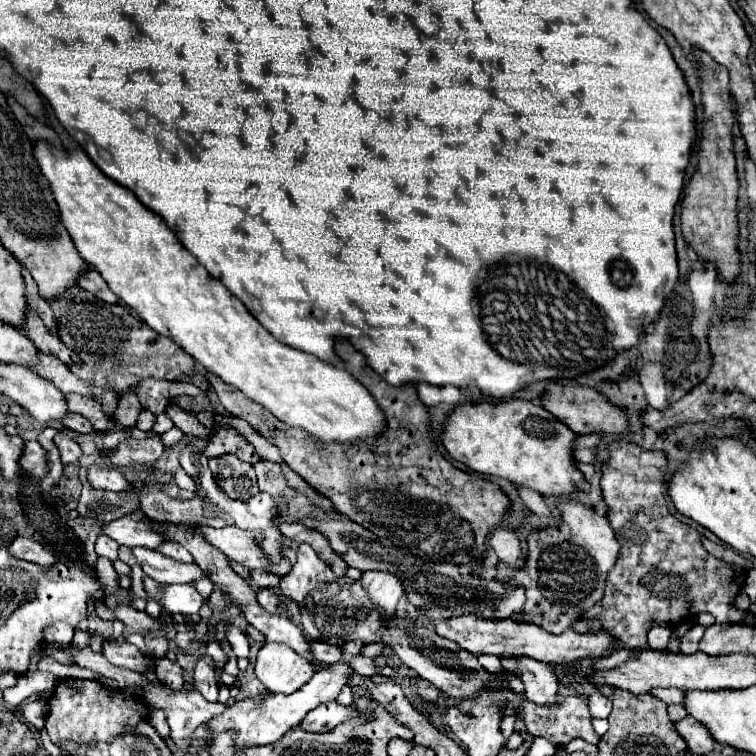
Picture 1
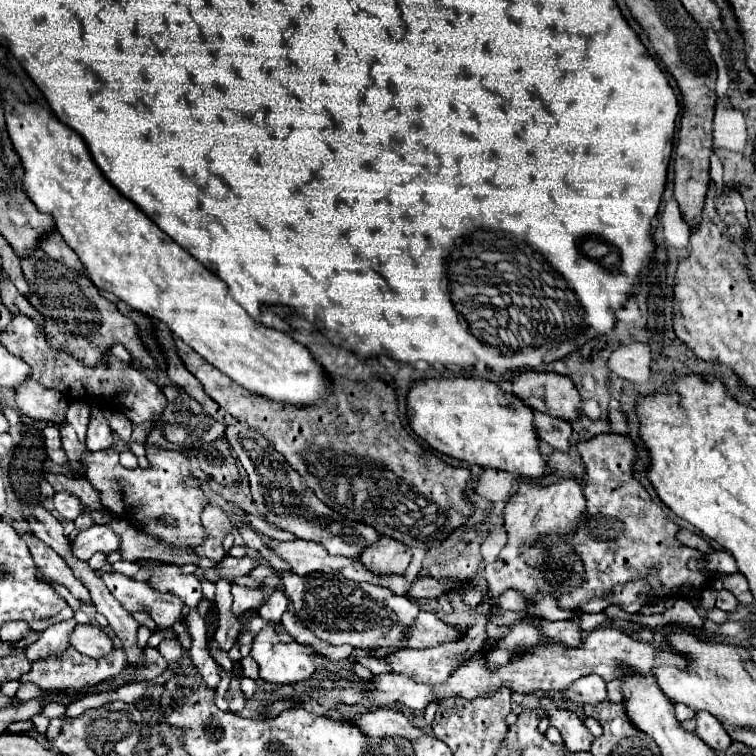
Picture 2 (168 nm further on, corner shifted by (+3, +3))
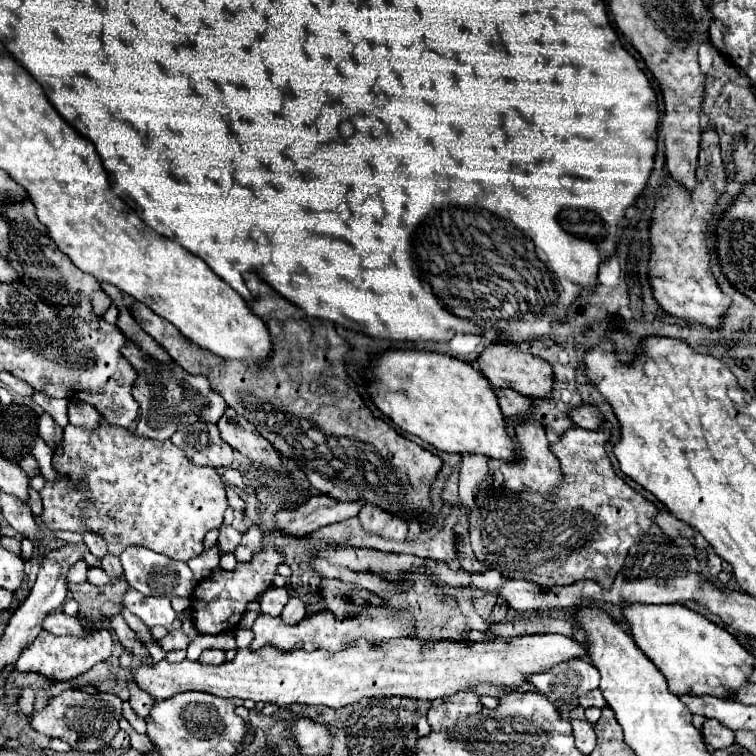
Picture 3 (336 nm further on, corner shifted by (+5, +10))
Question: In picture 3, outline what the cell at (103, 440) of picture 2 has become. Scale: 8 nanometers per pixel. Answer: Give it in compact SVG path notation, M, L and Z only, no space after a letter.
M72 400L70 408L68 408L68 420L74 426L82 426L82 428L92 430L92 428L98 426L100 414L94 406L90 406L86 402L80 402L80 400Z

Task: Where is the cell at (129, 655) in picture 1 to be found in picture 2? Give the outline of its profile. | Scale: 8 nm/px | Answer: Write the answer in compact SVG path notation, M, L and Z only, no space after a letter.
M76 625L76 629L70 635L70 641L76 647L76 651L94 659L110 655L116 649L112 639L96 625Z

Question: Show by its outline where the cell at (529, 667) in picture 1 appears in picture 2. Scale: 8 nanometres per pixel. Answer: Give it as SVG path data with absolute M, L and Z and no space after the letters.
M540 697L540 709L546 713L546 717L550 719L550 725L556 727L562 737L564 737L564 745L572 751L588 751L592 745L592 735L586 731L582 719L568 709L558 707L550 697Z

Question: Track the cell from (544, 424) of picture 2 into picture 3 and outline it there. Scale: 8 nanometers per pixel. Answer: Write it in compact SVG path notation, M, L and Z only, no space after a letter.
M492 388L498 396L498 404L500 404L500 410L504 412L504 416L508 418L520 418L522 414L528 412L530 408L530 400L522 394L516 394L514 390L508 390L508 388Z

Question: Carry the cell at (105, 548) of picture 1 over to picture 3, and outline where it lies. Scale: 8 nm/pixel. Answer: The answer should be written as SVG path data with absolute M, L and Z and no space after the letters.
M84 560L76 562L70 570L68 570L68 584L78 584L86 580L86 572L88 572L88 564Z

